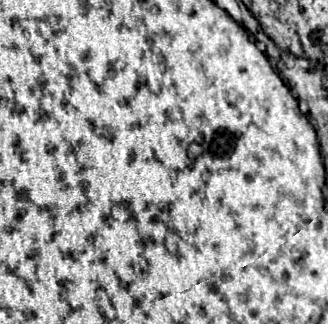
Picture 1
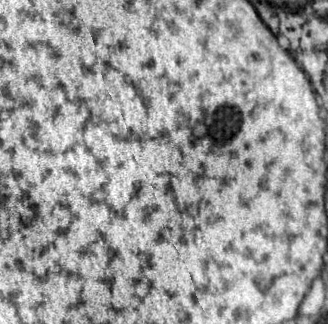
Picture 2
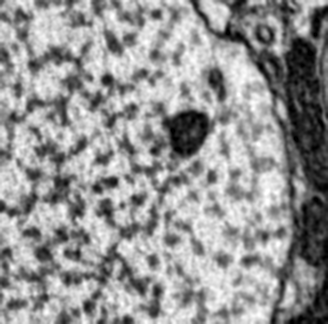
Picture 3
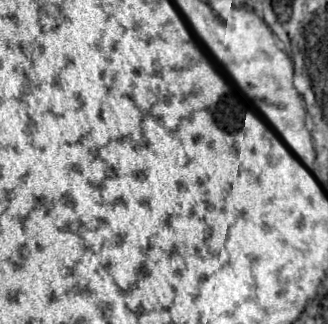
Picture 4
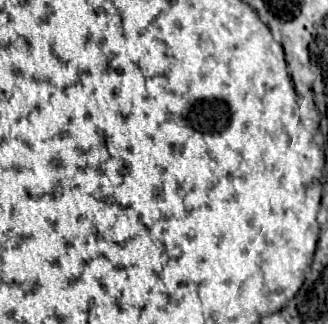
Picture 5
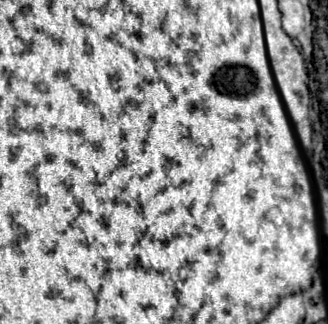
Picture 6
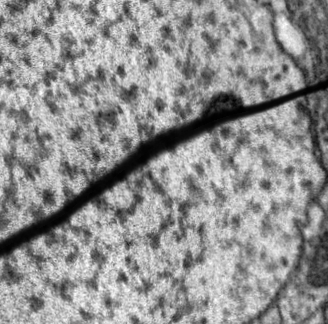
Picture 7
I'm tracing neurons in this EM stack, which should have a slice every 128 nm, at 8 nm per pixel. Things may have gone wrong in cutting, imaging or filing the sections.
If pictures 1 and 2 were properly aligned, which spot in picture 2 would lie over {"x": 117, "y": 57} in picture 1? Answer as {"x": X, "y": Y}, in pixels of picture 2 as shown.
{"x": 123, "y": 37}

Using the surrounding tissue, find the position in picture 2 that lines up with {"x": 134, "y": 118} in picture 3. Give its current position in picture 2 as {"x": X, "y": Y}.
{"x": 173, "y": 103}

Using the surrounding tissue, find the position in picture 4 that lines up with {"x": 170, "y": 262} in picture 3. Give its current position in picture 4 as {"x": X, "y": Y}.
{"x": 210, "y": 252}

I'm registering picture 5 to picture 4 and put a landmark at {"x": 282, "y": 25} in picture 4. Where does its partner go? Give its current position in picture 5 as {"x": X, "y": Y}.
{"x": 285, "y": 37}

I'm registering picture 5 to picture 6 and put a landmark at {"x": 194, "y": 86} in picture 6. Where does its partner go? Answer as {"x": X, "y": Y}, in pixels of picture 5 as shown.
{"x": 168, "y": 120}

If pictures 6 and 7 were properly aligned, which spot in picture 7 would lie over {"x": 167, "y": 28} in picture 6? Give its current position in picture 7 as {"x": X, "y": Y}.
{"x": 157, "y": 67}

